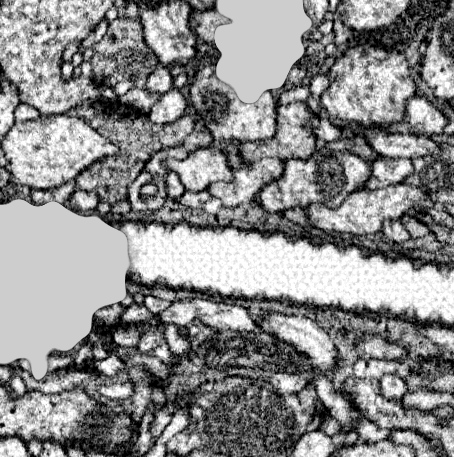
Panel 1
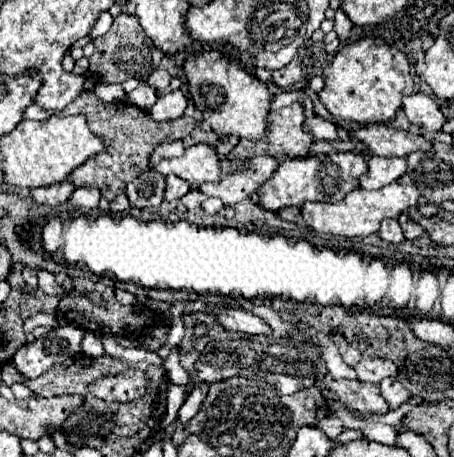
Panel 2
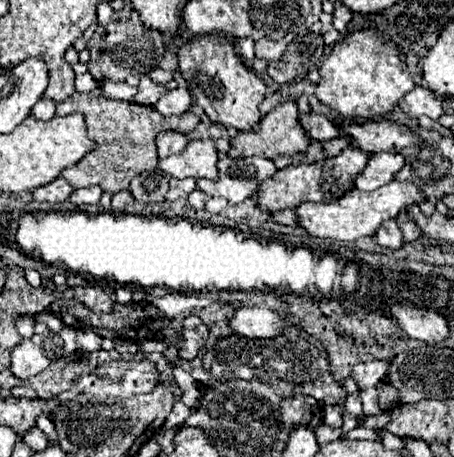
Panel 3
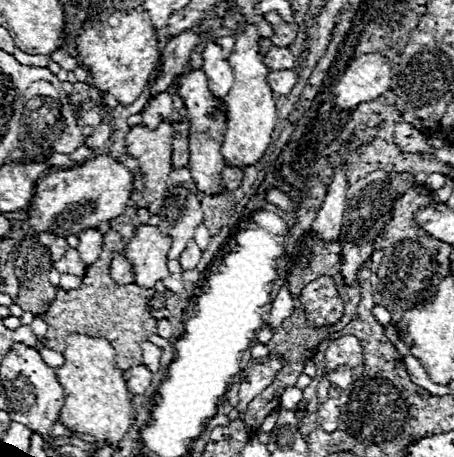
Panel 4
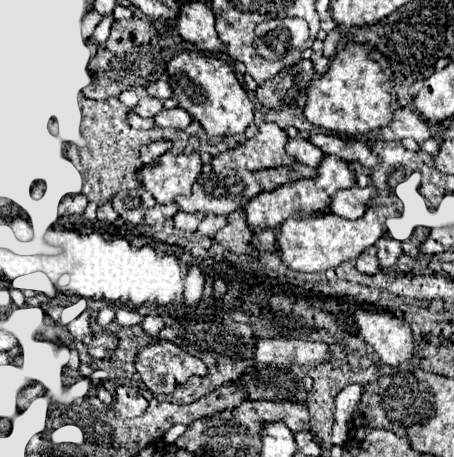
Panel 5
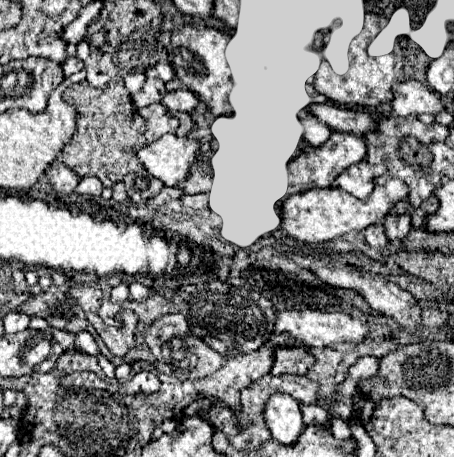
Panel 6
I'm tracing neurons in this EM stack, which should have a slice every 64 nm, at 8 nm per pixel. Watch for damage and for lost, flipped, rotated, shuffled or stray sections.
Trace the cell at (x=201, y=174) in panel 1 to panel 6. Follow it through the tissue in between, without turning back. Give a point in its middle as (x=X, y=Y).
(x=169, y=159)

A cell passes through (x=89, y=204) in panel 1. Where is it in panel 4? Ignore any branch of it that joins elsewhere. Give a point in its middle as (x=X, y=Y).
(x=151, y=353)

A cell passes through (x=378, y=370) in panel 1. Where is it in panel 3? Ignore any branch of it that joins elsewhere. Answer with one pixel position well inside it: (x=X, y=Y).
(x=369, y=374)

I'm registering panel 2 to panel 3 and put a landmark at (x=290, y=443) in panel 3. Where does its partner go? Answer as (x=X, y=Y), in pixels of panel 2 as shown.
(x=294, y=436)

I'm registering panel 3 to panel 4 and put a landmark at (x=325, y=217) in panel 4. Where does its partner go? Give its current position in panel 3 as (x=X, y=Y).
(x=270, y=318)

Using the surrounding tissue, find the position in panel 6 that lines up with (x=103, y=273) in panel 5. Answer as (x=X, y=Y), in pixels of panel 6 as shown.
(x=117, y=252)

